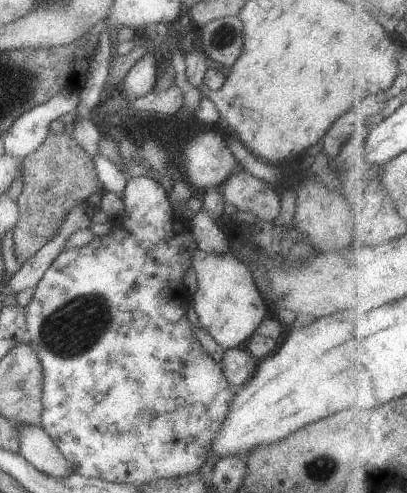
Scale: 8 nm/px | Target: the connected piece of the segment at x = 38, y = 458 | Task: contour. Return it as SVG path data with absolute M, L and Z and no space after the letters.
M18 425L20 454L38 470L53 477L67 477L73 466L64 458L50 435L42 426Z

